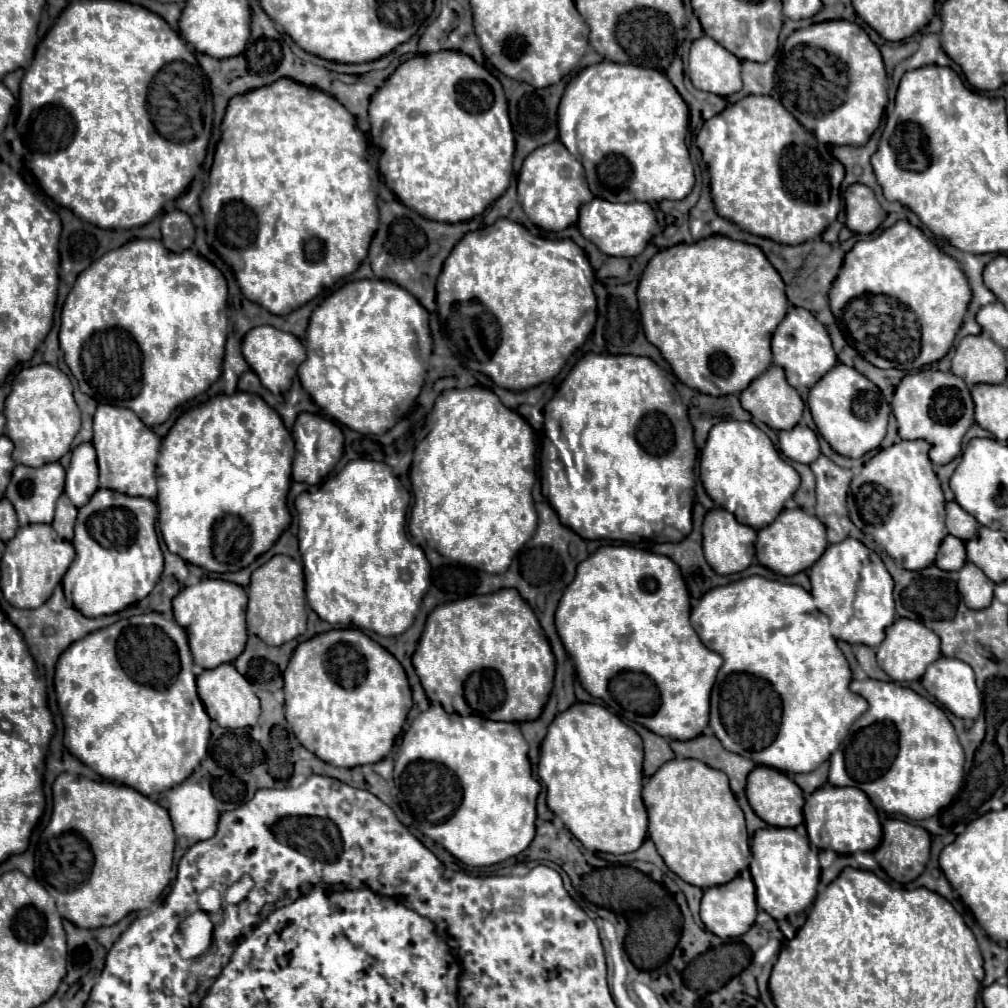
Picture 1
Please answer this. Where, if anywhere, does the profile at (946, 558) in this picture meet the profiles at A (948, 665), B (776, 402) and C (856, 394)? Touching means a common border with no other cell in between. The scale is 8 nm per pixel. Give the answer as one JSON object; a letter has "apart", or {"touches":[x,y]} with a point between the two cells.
{"A":"apart","B":"apart","C":"apart"}

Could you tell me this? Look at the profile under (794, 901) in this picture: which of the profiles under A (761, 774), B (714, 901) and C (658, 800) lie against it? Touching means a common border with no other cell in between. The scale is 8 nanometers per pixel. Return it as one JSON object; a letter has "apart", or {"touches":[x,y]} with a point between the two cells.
{"A":{"touches":[785,827]},"B":{"touches":[754,888]},"C":{"touches":[750,852]}}

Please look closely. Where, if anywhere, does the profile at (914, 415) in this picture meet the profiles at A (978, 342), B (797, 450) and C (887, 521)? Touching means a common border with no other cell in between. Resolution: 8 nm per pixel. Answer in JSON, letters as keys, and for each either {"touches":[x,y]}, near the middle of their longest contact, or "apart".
{"A":{"touches":[959,377]},"B":"apart","C":{"touches":[927,443]}}

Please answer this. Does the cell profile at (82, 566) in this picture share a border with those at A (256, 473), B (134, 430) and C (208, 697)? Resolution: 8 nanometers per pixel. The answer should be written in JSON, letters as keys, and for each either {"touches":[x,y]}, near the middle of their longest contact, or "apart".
{"A":{"touches":[157,509]},"B":{"touches":[127,494]},"C":"apart"}

